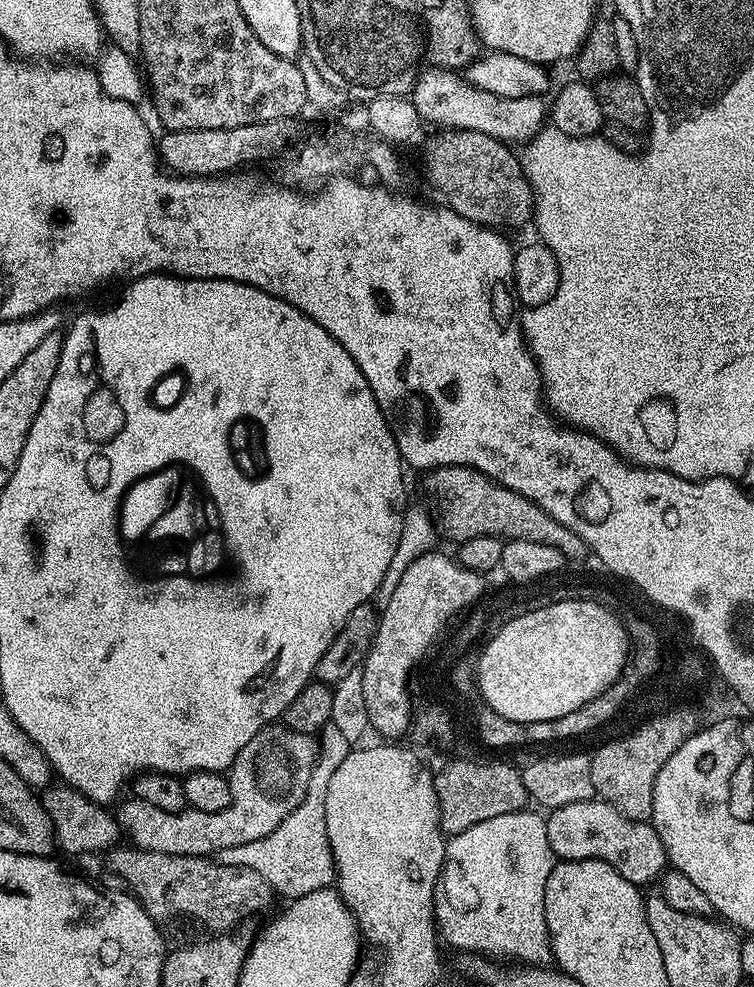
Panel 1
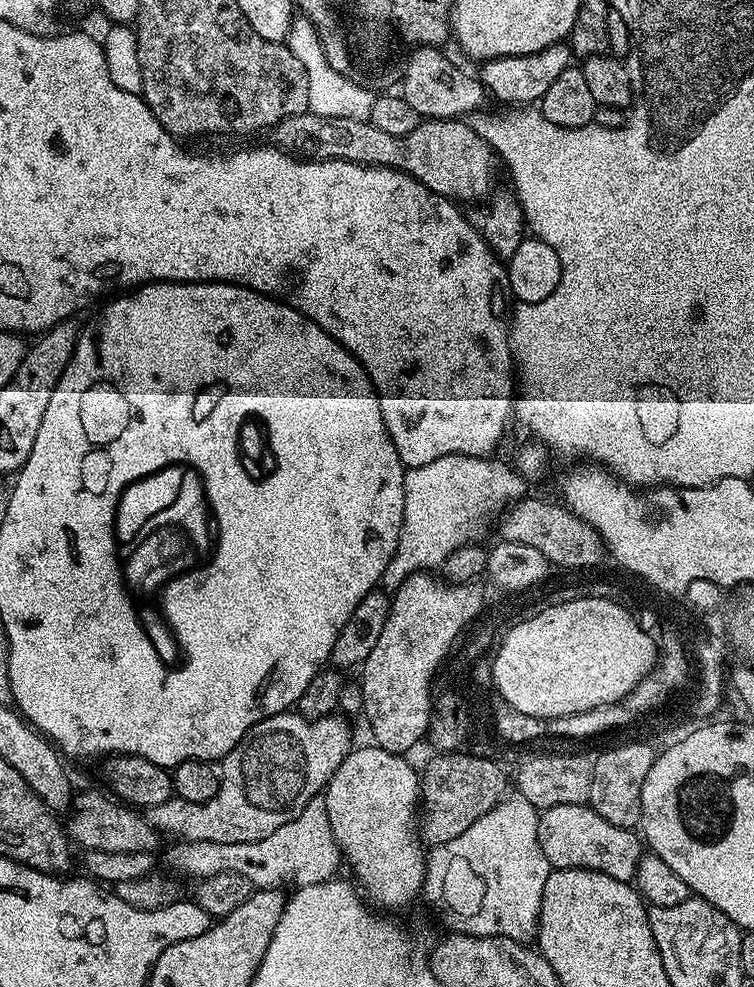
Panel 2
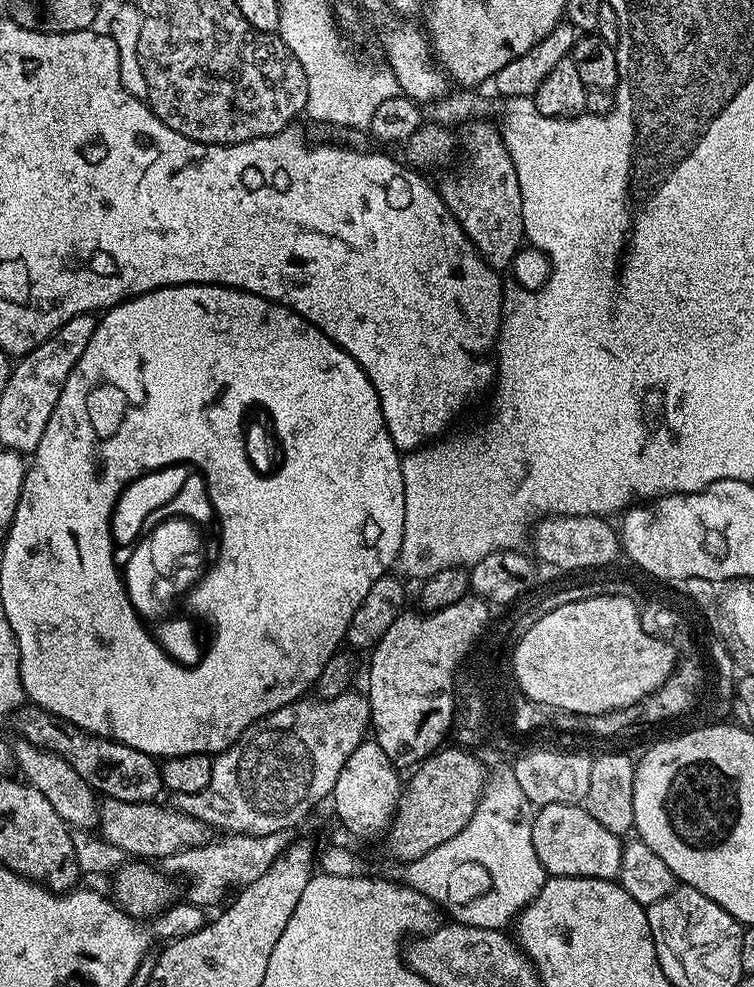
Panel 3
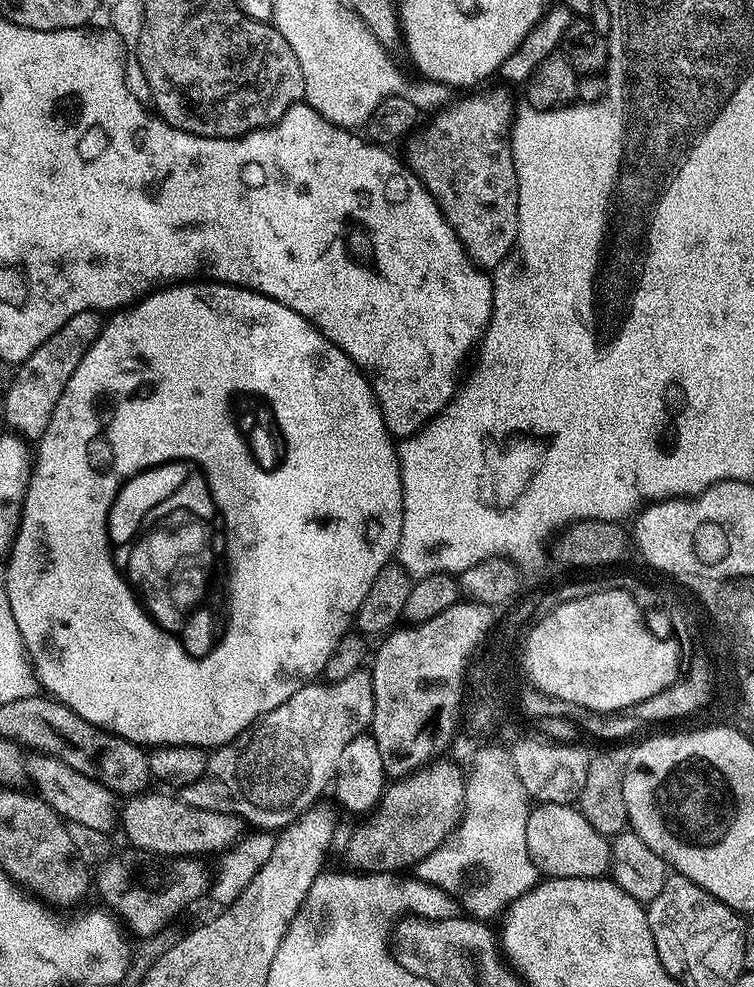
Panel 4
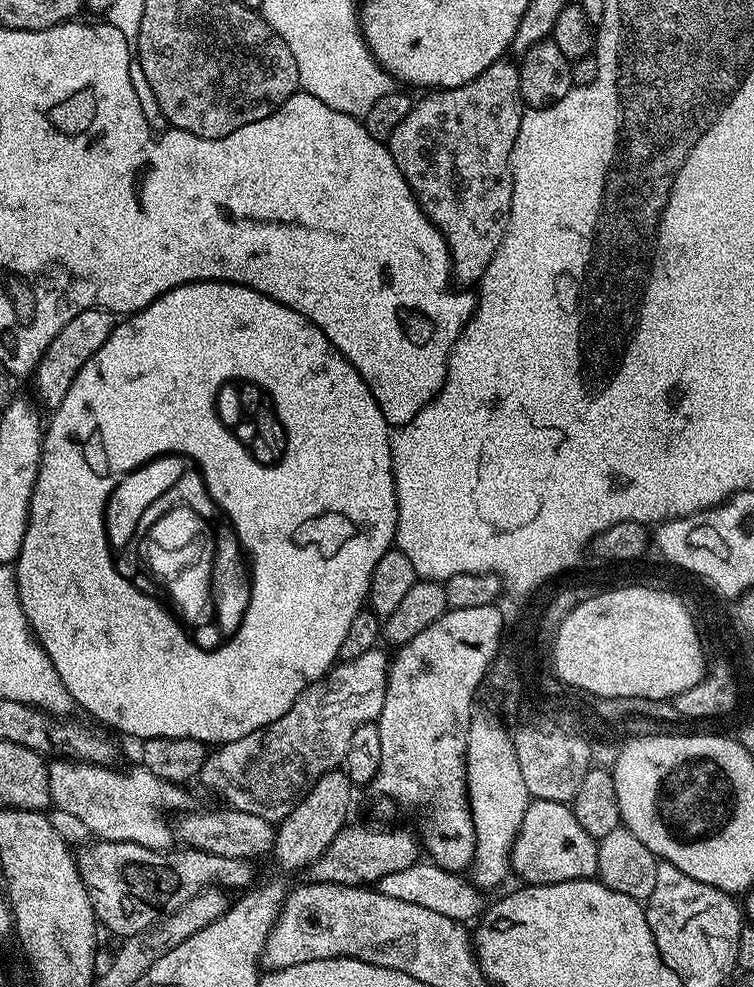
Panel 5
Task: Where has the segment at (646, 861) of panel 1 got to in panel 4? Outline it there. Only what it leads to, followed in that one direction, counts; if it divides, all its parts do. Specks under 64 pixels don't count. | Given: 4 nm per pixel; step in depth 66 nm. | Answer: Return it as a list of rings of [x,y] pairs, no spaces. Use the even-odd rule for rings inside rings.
[[[537,803],[528,814],[526,846],[537,873],[548,878],[600,878],[612,863],[609,837],[598,834],[572,804]]]

